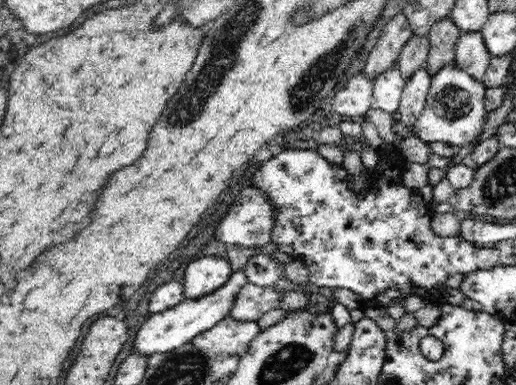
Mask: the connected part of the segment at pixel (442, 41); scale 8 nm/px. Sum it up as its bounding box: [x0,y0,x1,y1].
[427,18,462,77]

